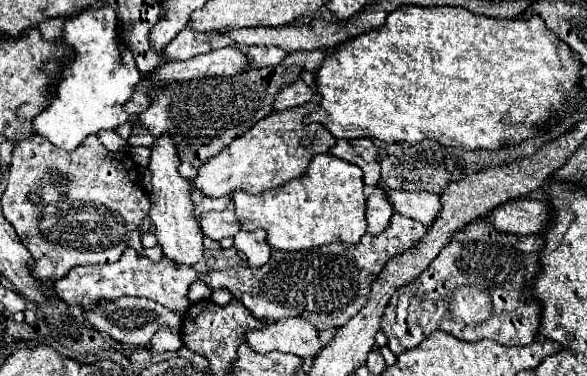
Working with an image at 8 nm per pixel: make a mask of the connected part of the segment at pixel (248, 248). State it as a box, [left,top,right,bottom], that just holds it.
[234,230,272,268]

